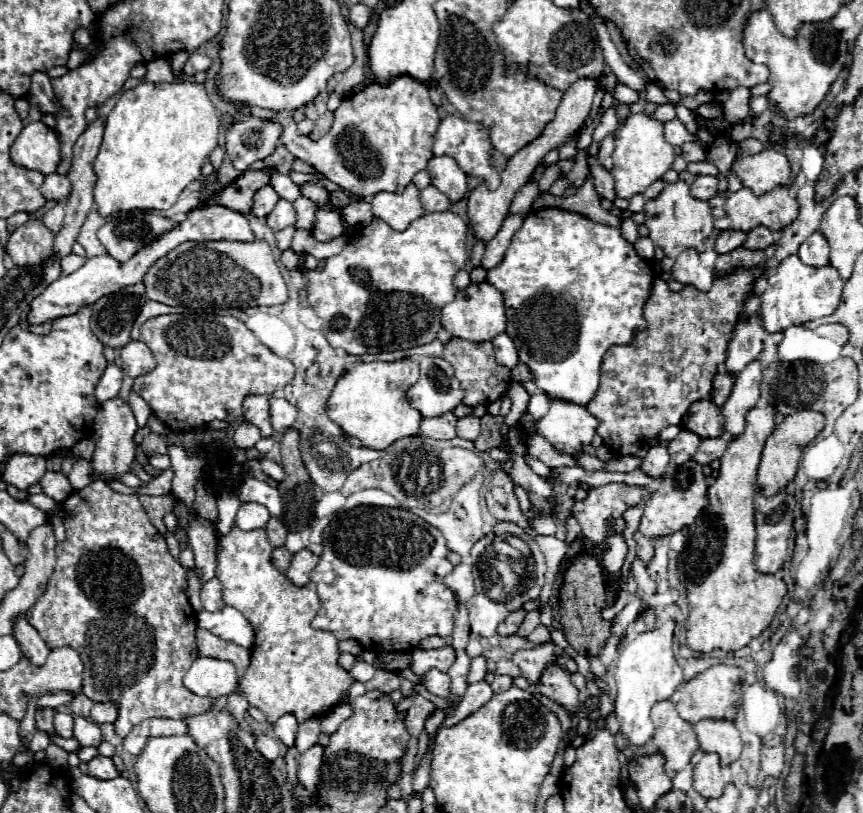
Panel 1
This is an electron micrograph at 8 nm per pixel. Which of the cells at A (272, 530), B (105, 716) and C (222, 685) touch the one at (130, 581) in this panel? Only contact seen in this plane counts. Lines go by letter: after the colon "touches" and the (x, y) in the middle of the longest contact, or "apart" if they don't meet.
A: apart
B: touches (115, 705)
C: touches (189, 689)

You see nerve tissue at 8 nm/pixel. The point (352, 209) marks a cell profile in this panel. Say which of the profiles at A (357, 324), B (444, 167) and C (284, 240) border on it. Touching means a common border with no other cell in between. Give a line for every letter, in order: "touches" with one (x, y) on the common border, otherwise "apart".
A: touches (367, 224)
B: apart
C: apart

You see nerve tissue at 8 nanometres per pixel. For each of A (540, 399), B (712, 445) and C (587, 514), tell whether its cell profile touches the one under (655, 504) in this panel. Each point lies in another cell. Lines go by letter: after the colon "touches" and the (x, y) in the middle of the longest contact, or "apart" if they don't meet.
A: apart
B: touches (697, 462)
C: touches (646, 499)

